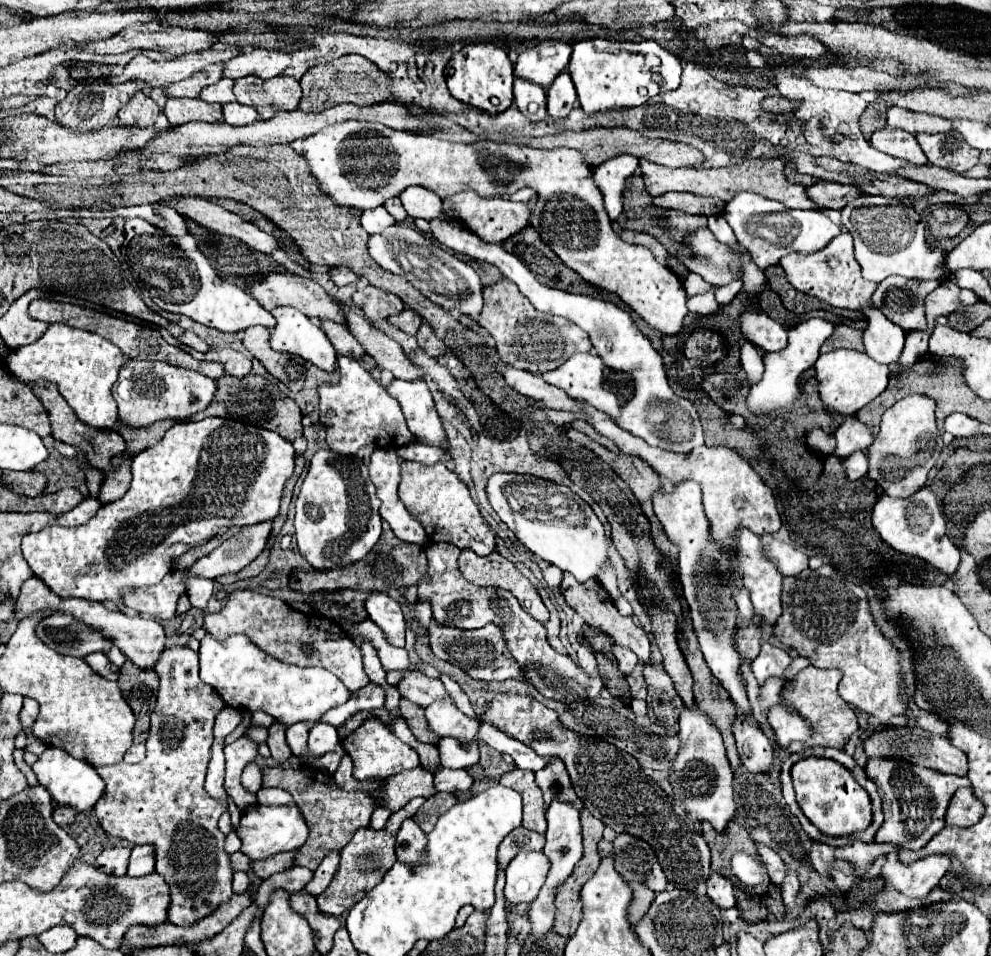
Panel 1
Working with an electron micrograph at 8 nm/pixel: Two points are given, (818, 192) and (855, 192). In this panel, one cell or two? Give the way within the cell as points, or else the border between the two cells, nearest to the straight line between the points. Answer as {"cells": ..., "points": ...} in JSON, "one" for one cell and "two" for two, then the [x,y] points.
{"cells":"one","points":[[843,191]]}

